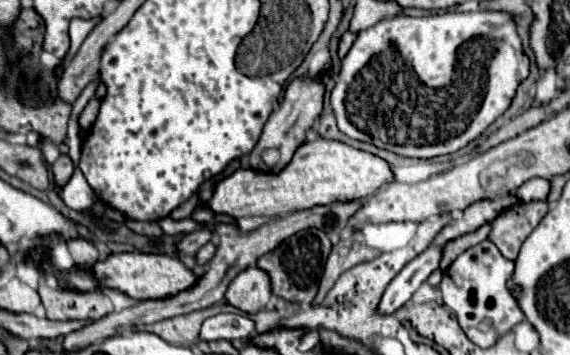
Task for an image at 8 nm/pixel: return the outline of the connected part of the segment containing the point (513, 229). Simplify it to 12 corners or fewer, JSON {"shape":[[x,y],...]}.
{"shape":[[546,201],[514,203],[492,221],[490,241],[516,259],[548,211]]}

